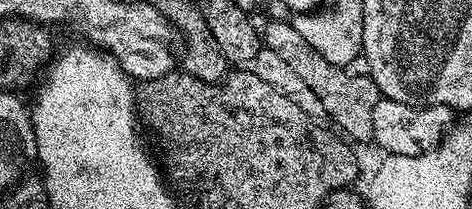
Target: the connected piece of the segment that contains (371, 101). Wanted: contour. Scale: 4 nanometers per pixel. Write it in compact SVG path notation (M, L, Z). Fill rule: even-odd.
M291 21L271 23L267 28L264 26L261 31L261 39L266 47L273 49L273 53L279 54L294 69L297 77L301 77L301 81L305 81L305 85L309 85L309 89L313 89L317 101L321 101L324 116L328 120L331 118L330 122L348 140L359 144L371 139L373 109L381 96L370 75L366 73L350 75L352 72L348 68L329 65L329 61L325 61L325 57L321 57L321 53L317 53L317 49L313 49L313 45L308 45L305 37L301 37L301 33L297 33L295 24Z

